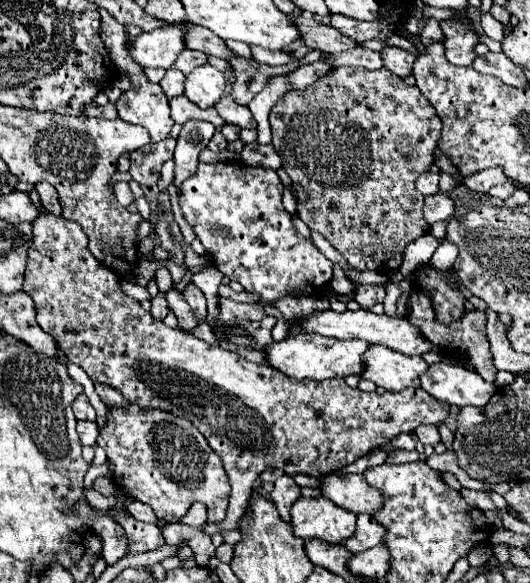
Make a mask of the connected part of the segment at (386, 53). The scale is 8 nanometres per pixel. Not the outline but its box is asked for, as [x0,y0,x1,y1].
[382,48,414,78]

